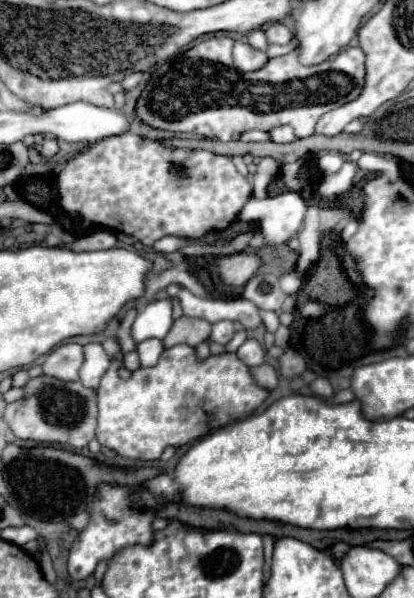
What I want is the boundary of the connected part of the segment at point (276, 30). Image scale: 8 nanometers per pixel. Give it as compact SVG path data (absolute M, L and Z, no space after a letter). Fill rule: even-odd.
M274 22L266 28L266 38L268 38L270 44L288 44L294 38L294 34L282 22Z

